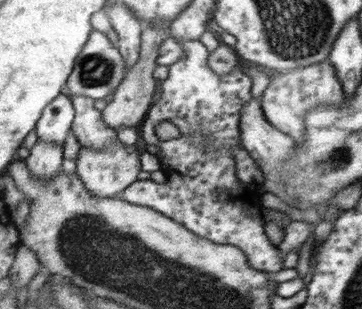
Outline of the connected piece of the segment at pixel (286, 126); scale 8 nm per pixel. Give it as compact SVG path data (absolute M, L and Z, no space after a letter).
M330 60L294 70L264 69L264 71L270 76L270 82L261 98L263 111L272 126L289 134L292 138L295 138L296 142L305 141L307 132L305 114L309 110L320 105L339 107L346 100L343 82L340 80L336 67Z

